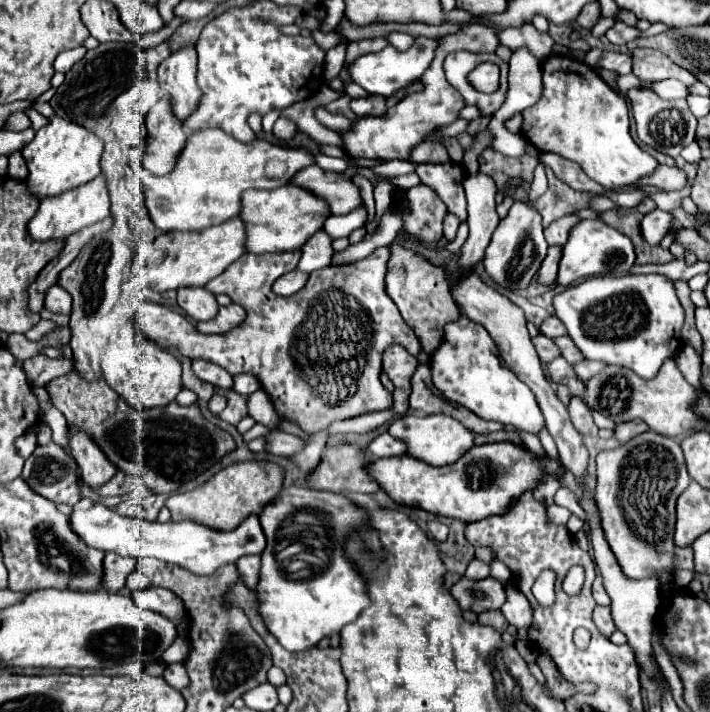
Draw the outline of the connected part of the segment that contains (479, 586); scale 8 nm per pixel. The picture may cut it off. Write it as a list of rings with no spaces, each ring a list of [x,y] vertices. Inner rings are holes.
[[[462,577],[458,583],[450,587],[450,595],[458,601],[460,609],[482,613],[490,609],[500,609],[504,603],[504,585],[492,577],[486,577],[482,581],[474,581],[468,577]]]

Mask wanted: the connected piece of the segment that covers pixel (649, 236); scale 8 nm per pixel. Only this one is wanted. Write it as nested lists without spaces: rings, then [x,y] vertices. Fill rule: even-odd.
[[[654,209],[644,215],[640,223],[640,235],[648,245],[658,245],[660,239],[672,229],[672,215],[660,209]]]

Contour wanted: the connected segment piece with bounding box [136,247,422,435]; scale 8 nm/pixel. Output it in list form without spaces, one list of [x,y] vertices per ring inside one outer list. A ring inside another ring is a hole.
[[[378,247],[368,257],[348,265],[330,265],[320,271],[314,271],[306,287],[302,287],[296,295],[290,297],[274,295],[272,293],[274,281],[283,274],[295,270],[300,257],[300,250],[264,255],[246,253],[234,263],[230,263],[230,267],[222,275],[218,275],[206,285],[206,289],[212,291],[214,295],[230,295],[230,299],[234,303],[240,303],[248,313],[246,321],[234,327],[234,331],[228,331],[226,335],[202,335],[196,331],[192,323],[188,323],[186,317],[156,303],[144,303],[136,313],[136,323],[142,335],[146,335],[148,339],[156,341],[162,347],[164,345],[176,347],[182,355],[190,359],[212,361],[224,367],[232,375],[236,373],[256,375],[262,389],[270,395],[270,401],[278,417],[296,423],[304,433],[312,435],[328,429],[334,421],[390,409],[394,399],[380,383],[382,353],[386,351],[386,347],[400,343],[414,357],[418,357],[422,353],[422,345],[416,339],[412,327],[400,315],[390,295],[386,293],[386,273],[390,259],[388,247]]]

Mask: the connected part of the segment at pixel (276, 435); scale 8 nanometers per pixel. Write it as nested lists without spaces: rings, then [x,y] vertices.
[[[270,431],[266,451],[274,453],[274,455],[296,455],[304,449],[304,445],[306,445],[306,441],[298,435],[290,435],[284,431]]]

